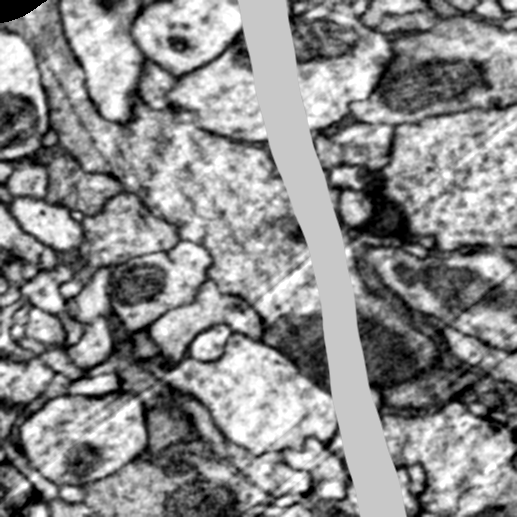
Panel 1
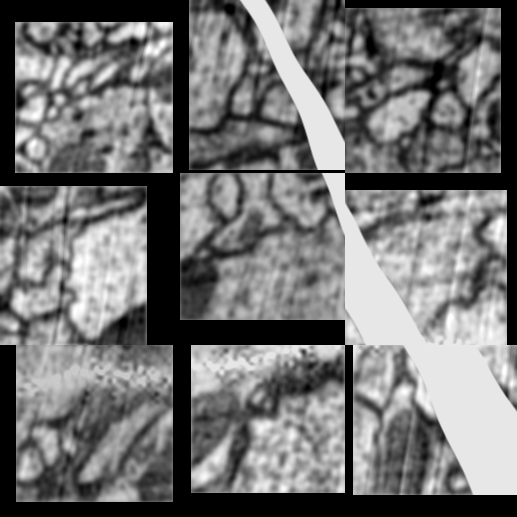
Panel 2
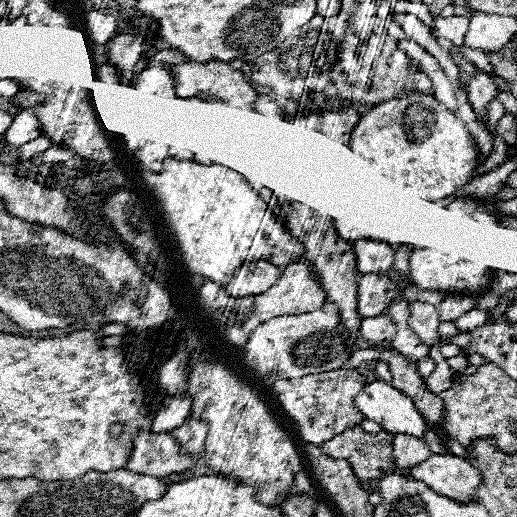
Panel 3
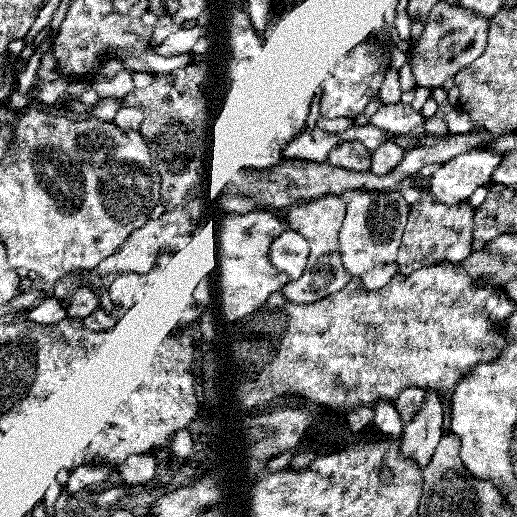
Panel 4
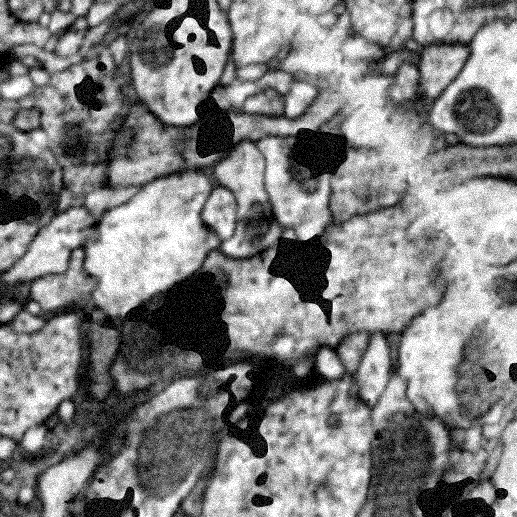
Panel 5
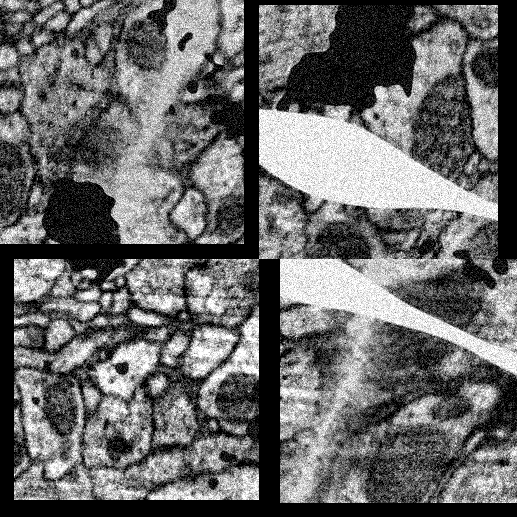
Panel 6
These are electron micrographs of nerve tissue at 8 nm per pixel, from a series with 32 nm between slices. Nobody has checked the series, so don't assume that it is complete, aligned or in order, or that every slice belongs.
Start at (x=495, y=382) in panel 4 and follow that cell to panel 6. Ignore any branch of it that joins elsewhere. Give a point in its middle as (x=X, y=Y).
(x=416, y=110)

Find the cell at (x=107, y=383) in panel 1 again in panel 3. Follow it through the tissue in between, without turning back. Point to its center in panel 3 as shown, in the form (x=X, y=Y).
(x=372, y=258)

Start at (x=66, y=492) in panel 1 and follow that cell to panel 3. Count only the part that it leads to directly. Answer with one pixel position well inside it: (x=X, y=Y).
(x=421, y=84)

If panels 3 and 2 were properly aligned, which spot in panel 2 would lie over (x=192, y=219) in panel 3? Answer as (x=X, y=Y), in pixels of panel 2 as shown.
(x=117, y=278)

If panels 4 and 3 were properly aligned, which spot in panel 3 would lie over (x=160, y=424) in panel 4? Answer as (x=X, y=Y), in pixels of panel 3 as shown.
(x=75, y=132)

